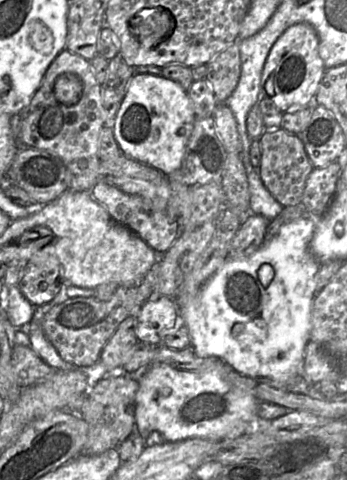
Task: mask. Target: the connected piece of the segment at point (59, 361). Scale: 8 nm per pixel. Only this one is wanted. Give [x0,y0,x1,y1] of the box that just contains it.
[26,284,89,370]

